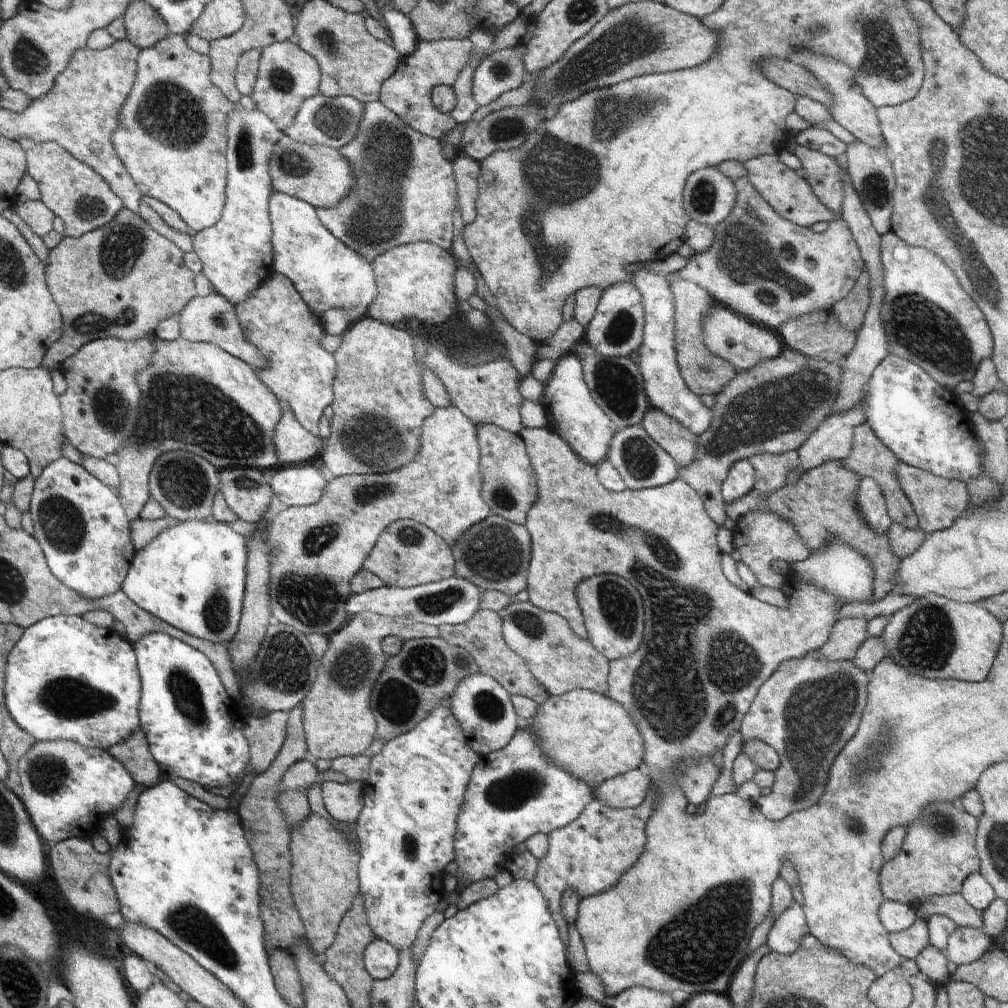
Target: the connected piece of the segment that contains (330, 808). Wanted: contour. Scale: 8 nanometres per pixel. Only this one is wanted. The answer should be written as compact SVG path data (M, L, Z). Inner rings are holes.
M323 782L324 808L332 818L344 824L355 824L364 808L363 782Z

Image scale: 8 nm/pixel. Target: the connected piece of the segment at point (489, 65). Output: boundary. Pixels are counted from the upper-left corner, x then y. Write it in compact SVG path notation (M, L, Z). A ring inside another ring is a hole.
M517 45L492 52L476 66L472 78L472 96L479 106L488 106L502 94L523 86L527 75L522 50Z

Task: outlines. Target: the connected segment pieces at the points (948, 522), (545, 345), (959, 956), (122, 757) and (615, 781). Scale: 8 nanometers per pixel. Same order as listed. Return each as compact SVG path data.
M901 461L896 464L896 476L898 476L898 484L902 492L908 496L916 512L920 524L919 529L926 536L952 527L954 522L969 509L970 496L968 496L966 483L960 480L936 476Z
M575 319L563 324L556 330L556 334L535 346L538 359L549 359L556 362L564 355L571 354L572 346L585 337L585 328Z
M957 927L948 936L945 954L957 965L971 964L992 948L992 940L991 935L976 928Z
M134 730L132 736L116 746L107 749L124 768L136 784L152 788L160 784L163 774L148 749L148 742L143 731Z
M636 768L602 782L595 792L595 798L610 808L634 809L648 796L651 778L643 768Z

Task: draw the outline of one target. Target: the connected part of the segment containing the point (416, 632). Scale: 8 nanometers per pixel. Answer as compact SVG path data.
M364 610L350 617L341 630L330 634L328 650L318 659L317 676L312 690L306 694L301 703L302 724L305 732L309 755L314 759L336 759L344 756L362 756L369 754L372 742L376 739L377 723L370 709L370 694L377 683L378 676L384 670L386 658L382 650L384 638L394 636L402 641L439 638L439 628L415 622L406 617L386 617Z

